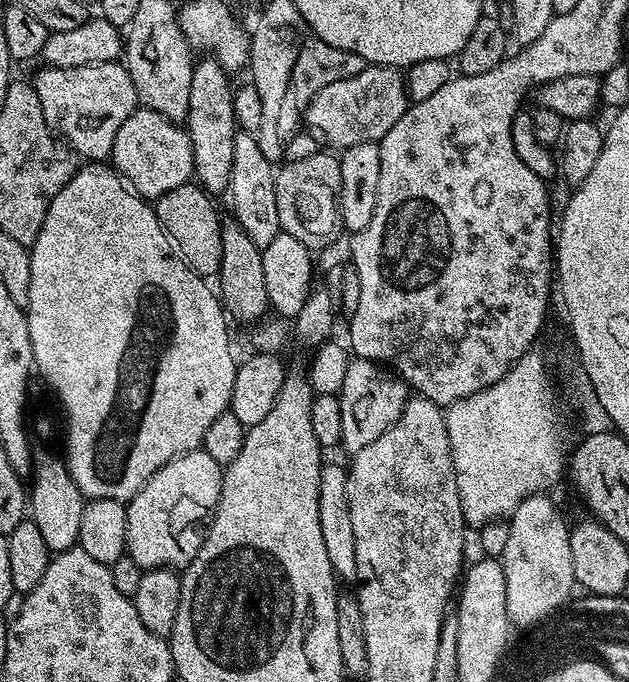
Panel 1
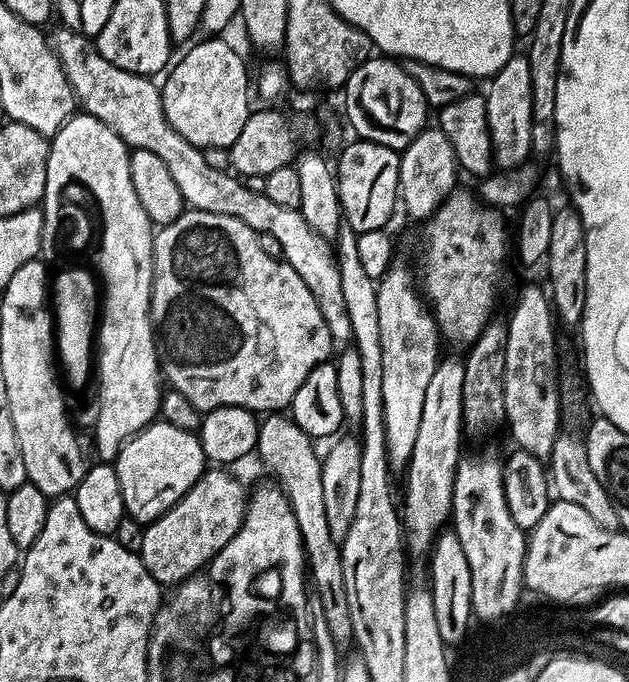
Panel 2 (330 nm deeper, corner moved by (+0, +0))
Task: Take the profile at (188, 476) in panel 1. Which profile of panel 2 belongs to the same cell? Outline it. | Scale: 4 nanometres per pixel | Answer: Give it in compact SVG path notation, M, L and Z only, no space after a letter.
M164 420L147 424L137 436L131 436L114 461L118 486L122 486L125 513L145 526L170 510L198 482L206 470L204 451L196 432L178 430Z

